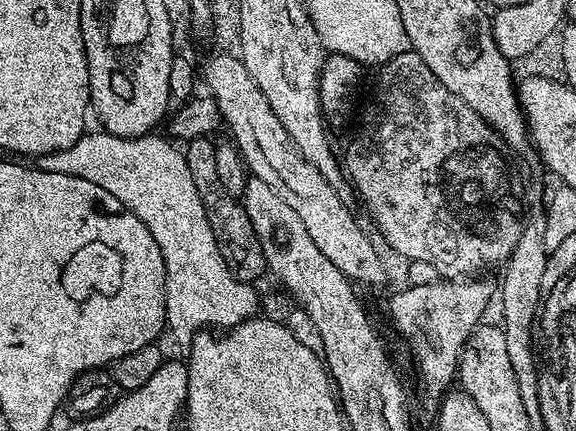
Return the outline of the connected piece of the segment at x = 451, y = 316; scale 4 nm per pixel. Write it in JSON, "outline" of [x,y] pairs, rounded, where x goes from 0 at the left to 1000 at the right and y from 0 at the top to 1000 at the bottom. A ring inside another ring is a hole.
{"outline":[[[837,640],[752,652],[694,675],[677,701],[677,729],[693,770],[719,791],[719,812],[726,819],[726,858],[743,886],[748,910],[757,914],[781,884],[790,884],[802,810],[839,745],[837,726],[849,715],[851,689],[856,682],[859,689],[861,664],[859,657],[856,664],[842,654]]]}

